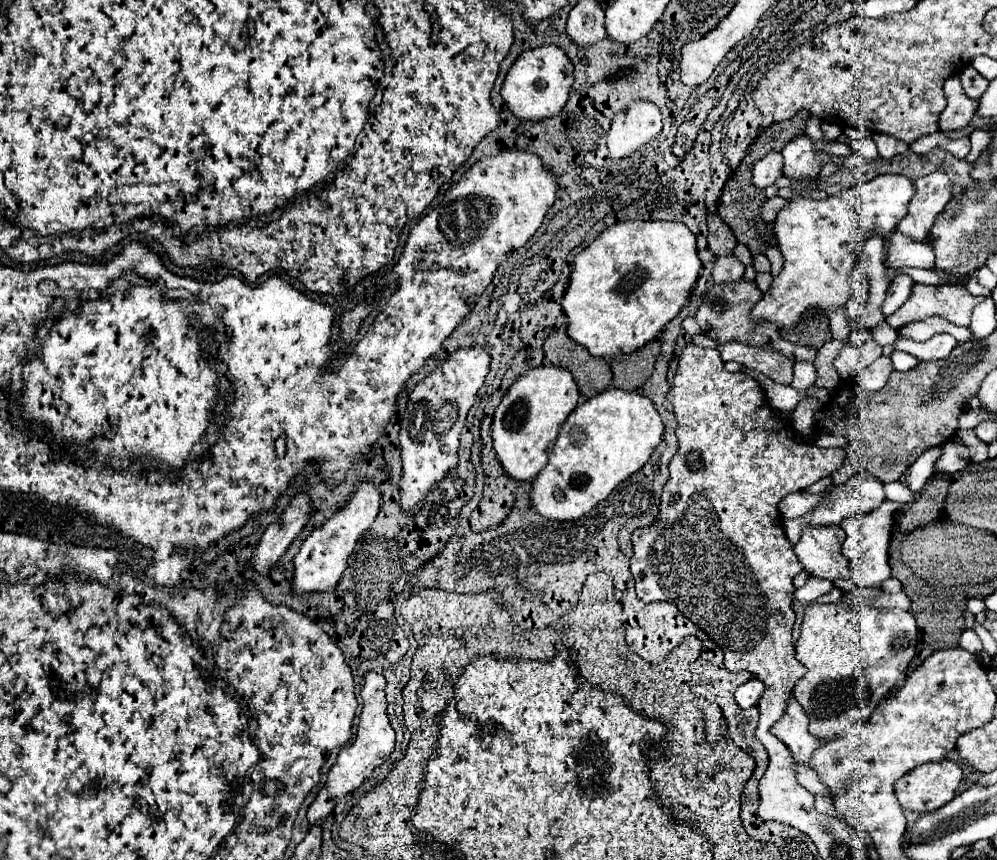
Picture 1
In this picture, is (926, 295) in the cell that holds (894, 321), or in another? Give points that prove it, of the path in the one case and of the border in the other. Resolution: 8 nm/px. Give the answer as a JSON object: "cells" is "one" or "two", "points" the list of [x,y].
{"cells":"one","points":[[912,308]]}

